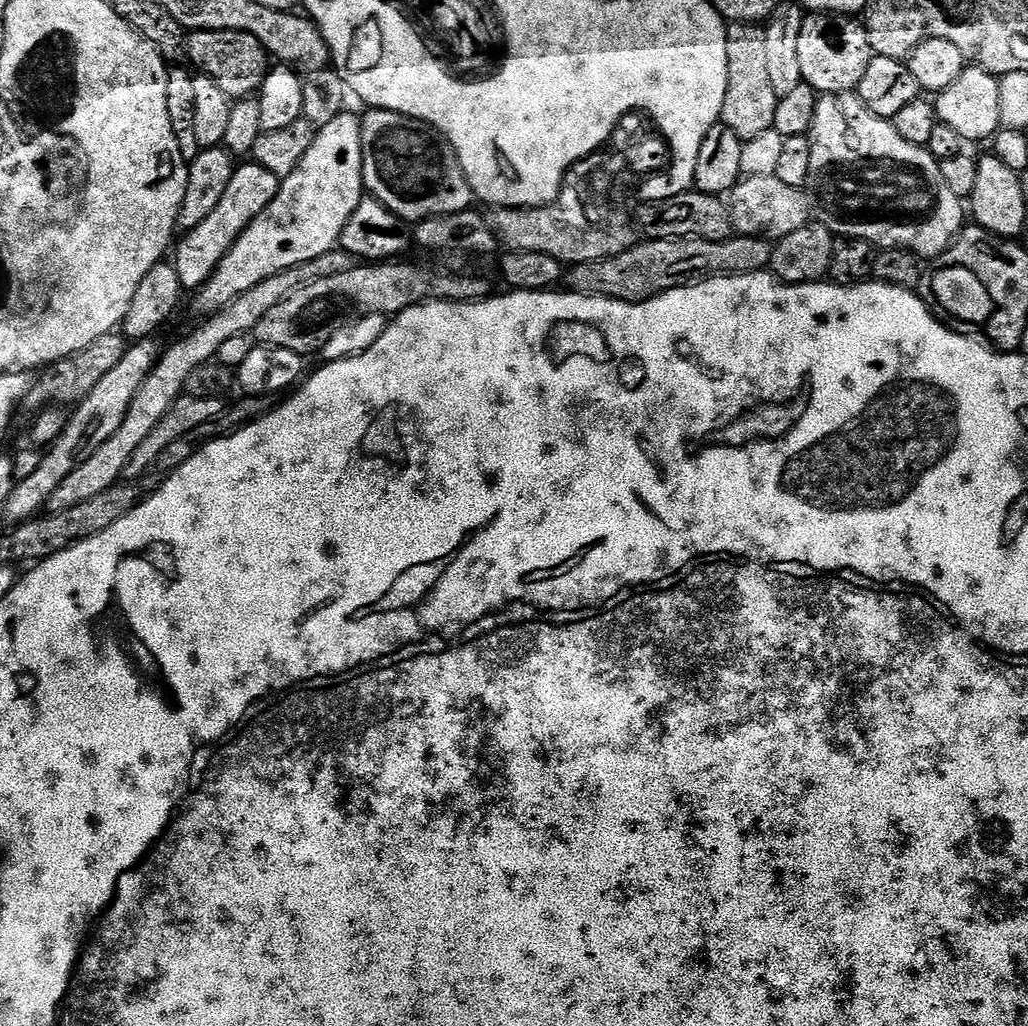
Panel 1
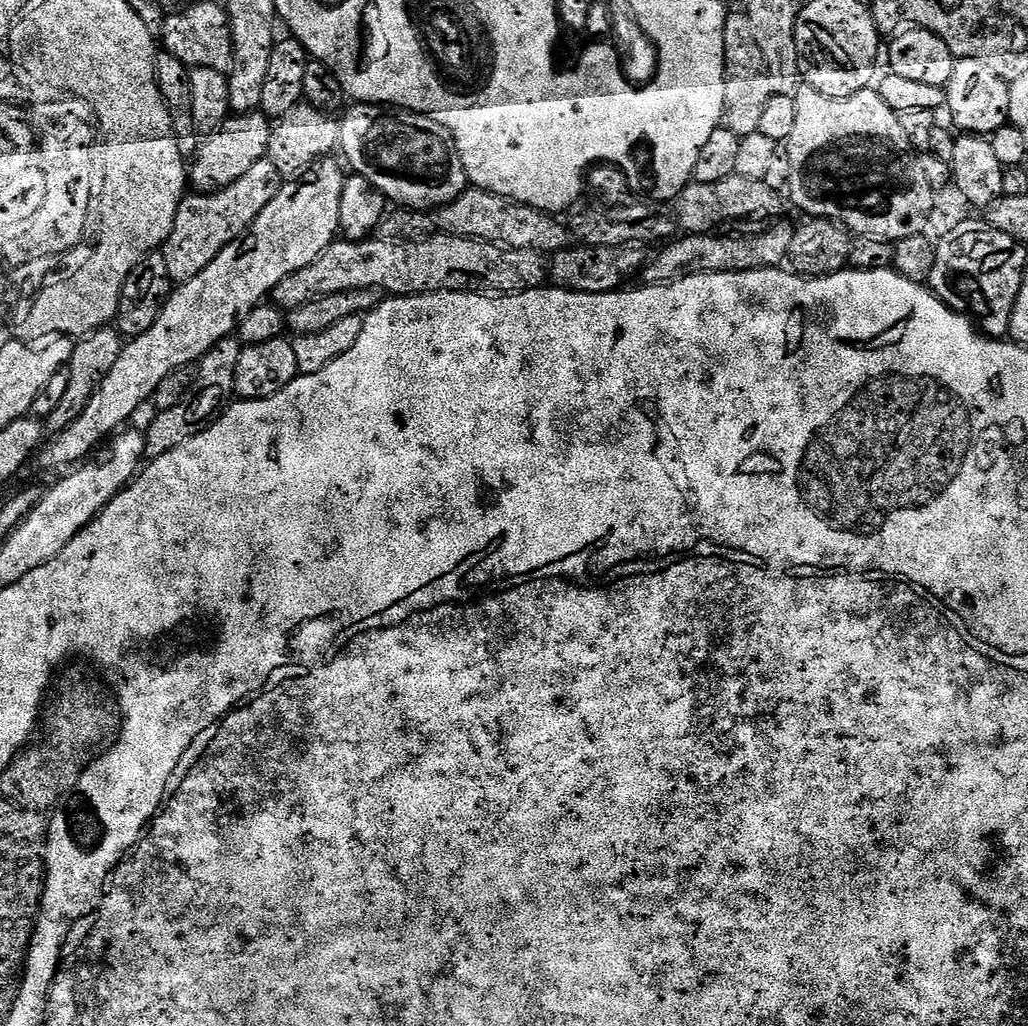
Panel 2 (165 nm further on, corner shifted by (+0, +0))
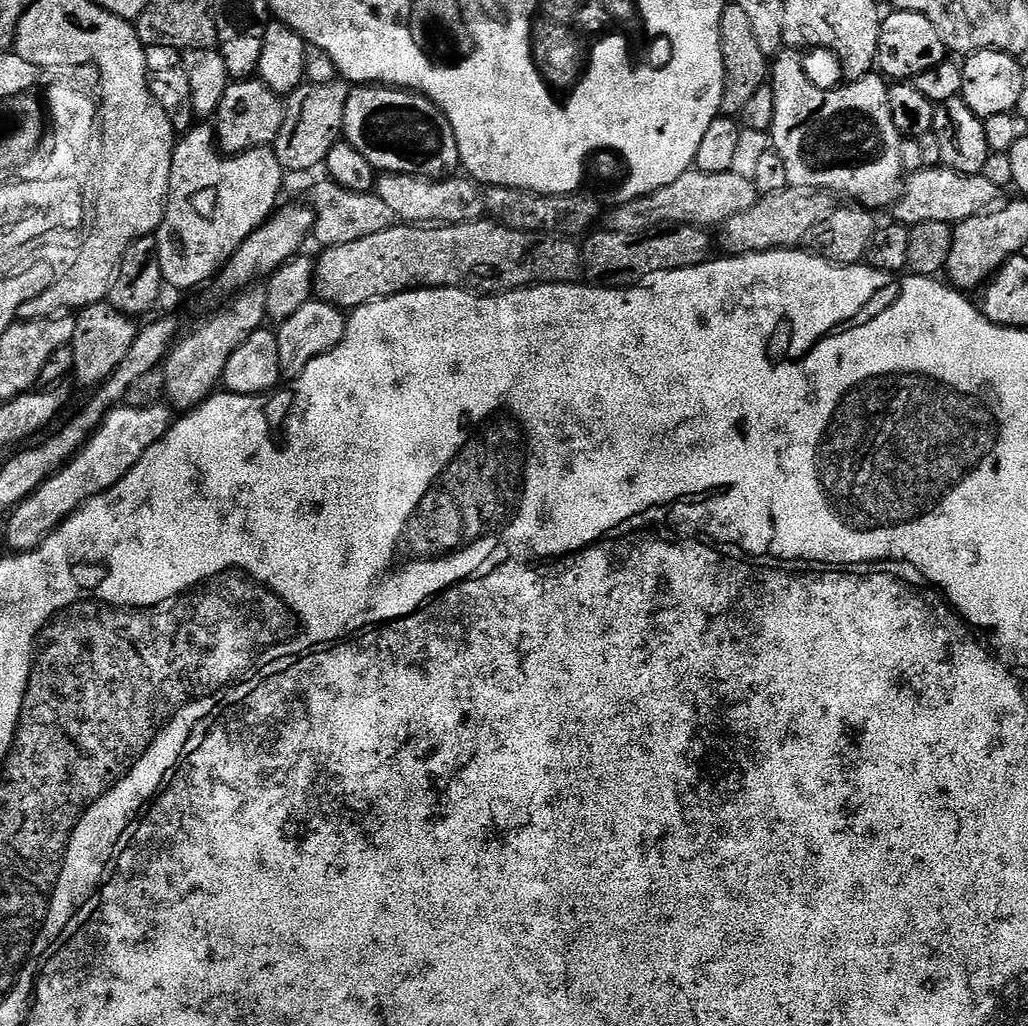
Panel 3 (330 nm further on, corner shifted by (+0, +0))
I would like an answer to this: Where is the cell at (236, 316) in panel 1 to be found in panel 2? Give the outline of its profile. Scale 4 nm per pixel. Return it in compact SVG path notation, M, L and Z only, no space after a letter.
M433 234L425 240L386 240L383 238L345 240L337 238L332 241L329 248L322 250L322 254L318 254L318 258L314 258L314 262L310 266L302 266L302 270L294 270L294 274L286 274L286 278L282 278L282 282L272 291L270 300L279 308L291 310L298 306L306 306L306 302L314 302L323 296L339 292L357 292L367 288L383 290L392 296L466 291L481 294L511 294L543 288L549 276L550 264L545 253L506 248L485 240L475 240L472 236Z

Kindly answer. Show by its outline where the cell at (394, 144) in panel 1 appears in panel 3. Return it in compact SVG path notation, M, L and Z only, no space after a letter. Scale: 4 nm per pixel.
M356 86L346 102L343 139L370 162L377 173L397 172L442 180L461 167L458 142L450 122L425 96L387 86Z

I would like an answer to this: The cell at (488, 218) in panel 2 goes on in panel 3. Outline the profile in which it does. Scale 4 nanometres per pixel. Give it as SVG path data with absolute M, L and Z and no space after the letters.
M385 172L376 181L374 194L386 202L386 210L390 210L397 221L413 226L443 226L445 224L468 224L472 220L483 220L486 216L484 195L471 179L425 180L423 176L407 176L397 172Z

